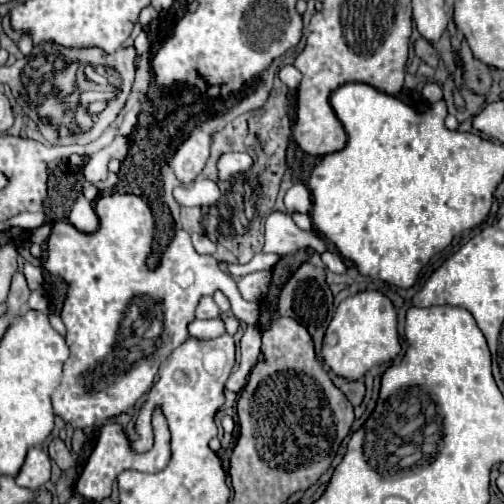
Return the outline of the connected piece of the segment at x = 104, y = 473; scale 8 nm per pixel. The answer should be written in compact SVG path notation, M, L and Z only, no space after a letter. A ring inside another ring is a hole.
M109 420L103 428L101 428L101 434L99 434L99 440L97 440L97 446L93 450L93 454L89 456L75 488L77 492L83 496L83 498L89 498L89 500L95 500L95 502L101 502L105 498L111 496L111 488L113 488L113 482L117 480L117 476L123 472L123 470L139 470L139 472L157 472L157 470L163 470L165 468L165 462L169 462L169 430L164 423L158 423L158 428L155 428L155 442L153 442L153 448L147 450L147 452L135 452L131 448L131 440L125 432L125 428L119 424L119 422L113 422Z

